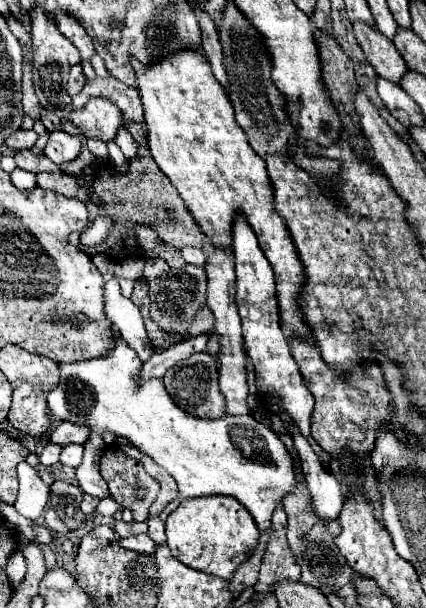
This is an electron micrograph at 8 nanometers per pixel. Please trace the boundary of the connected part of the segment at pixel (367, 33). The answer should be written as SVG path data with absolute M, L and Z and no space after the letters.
M360 22L354 24L354 34L360 48L366 54L366 60L374 66L378 76L394 84L400 84L404 74L408 72L408 66L404 58L400 58L394 42L388 40L384 34L380 34L376 28Z

